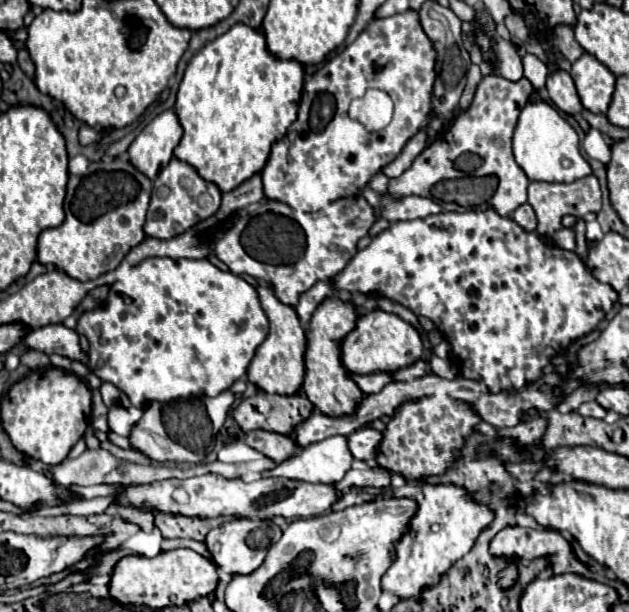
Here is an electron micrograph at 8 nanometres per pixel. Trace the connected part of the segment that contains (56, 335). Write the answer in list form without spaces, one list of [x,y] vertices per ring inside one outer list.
[[[63,323],[45,325],[39,329],[27,331],[21,339],[21,345],[25,345],[27,349],[43,351],[47,355],[59,353],[69,359],[77,359],[77,361],[87,363],[87,355],[79,347],[79,335],[73,329],[65,327]]]

